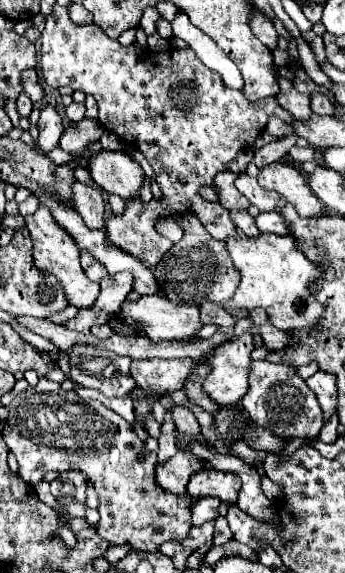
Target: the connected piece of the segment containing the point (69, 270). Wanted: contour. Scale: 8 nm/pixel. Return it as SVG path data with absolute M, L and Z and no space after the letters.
M38 208L32 216L26 216L26 228L30 232L32 244L34 244L34 264L40 272L44 274L52 274L56 276L56 280L62 284L64 294L68 304L76 306L76 308L90 308L100 292L100 286L96 282L90 282L80 266L80 252L74 244L74 240L52 220L52 214L48 212L48 208Z

